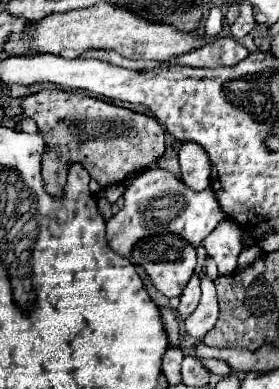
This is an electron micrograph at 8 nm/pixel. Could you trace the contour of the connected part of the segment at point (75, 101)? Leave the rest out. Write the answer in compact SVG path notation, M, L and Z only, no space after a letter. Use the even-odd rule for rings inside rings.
M44 88L22 100L22 112L32 118L38 124L38 132L42 132L46 146L42 158L42 180L46 192L54 196L62 192L72 162L82 164L102 188L108 188L126 182L138 170L150 168L166 150L164 130L152 116L78 92Z

